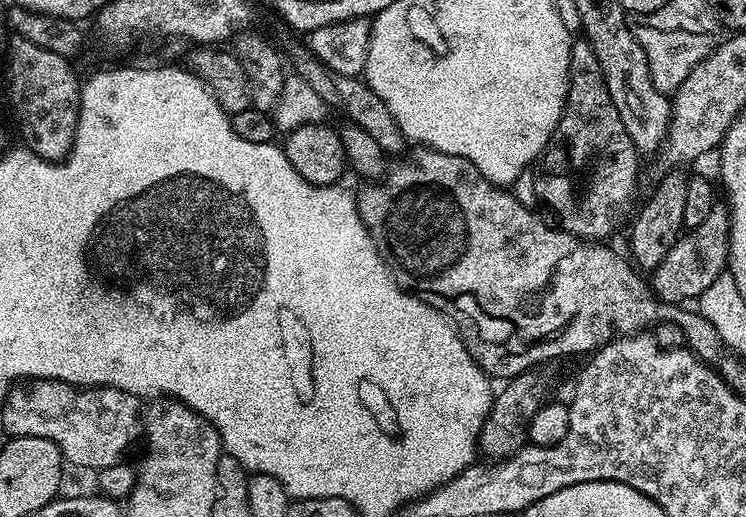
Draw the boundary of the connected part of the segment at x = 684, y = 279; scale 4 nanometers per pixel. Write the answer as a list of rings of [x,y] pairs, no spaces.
[[[713,203],[708,217],[699,226],[687,229],[657,268],[651,269],[650,287],[656,297],[668,304],[683,305],[684,300],[695,301],[712,285],[714,278],[728,267],[730,218],[723,203]]]

